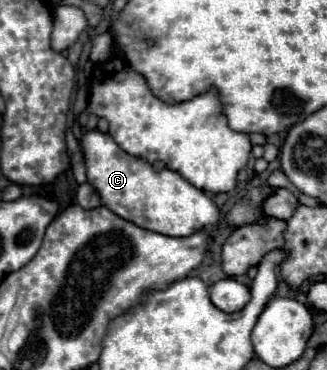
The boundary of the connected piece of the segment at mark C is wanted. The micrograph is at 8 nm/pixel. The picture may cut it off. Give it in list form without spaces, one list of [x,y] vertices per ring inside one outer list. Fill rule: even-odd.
[[[95,129],[86,132],[81,139],[87,181],[95,187],[101,203],[115,215],[161,235],[187,237],[195,231],[205,231],[209,237],[215,235],[219,225],[217,205],[179,173],[171,169],[155,171],[147,161],[127,155],[117,147],[111,135]]]

